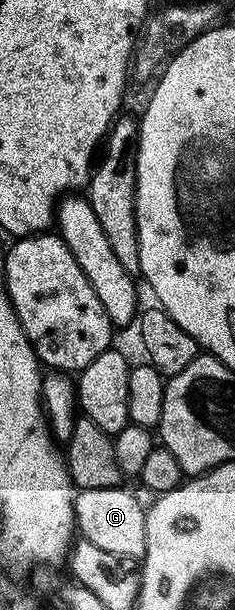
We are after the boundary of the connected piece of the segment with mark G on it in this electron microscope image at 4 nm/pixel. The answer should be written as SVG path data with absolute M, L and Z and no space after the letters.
M124 486L78 490L73 508L77 518L76 530L80 538L91 541L91 545L99 545L99 549L107 549L107 553L115 553L119 557L140 560L144 556L147 545L145 511L139 501L135 501L132 490Z

